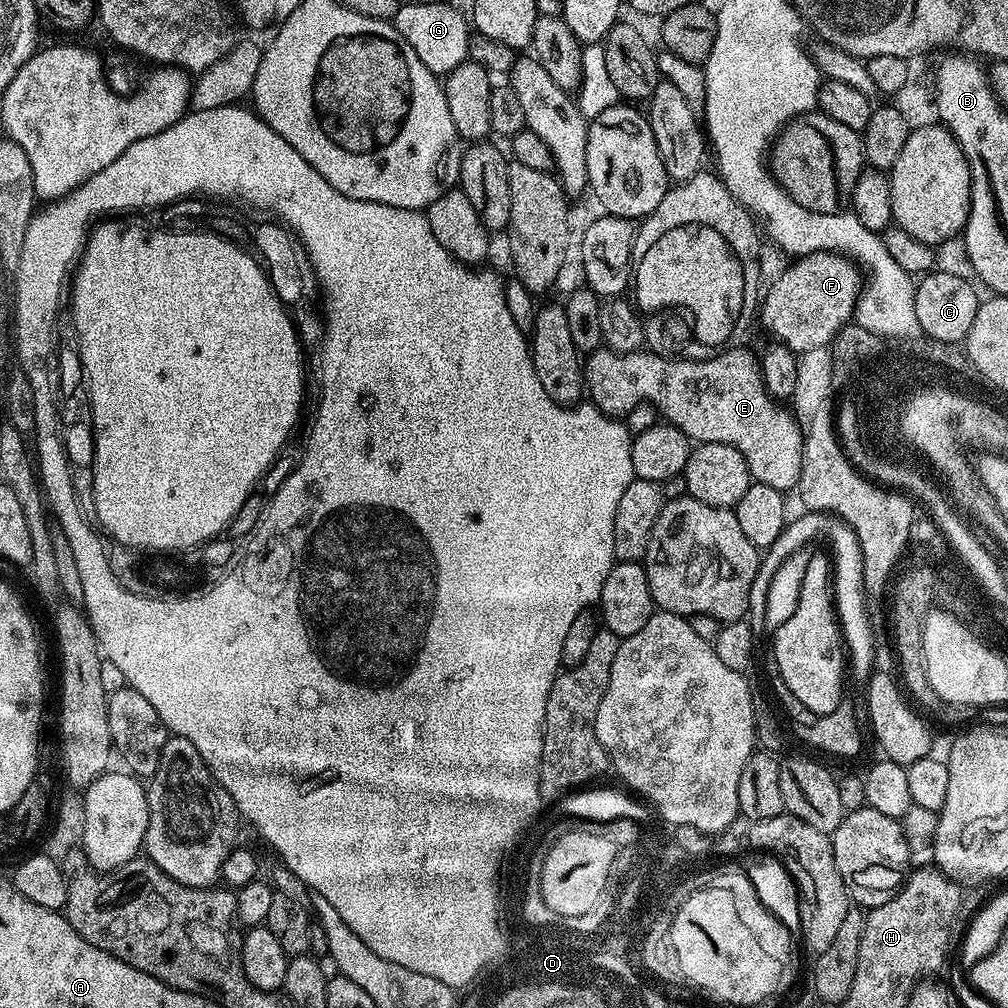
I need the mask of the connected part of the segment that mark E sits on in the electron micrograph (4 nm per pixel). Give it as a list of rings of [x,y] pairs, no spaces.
[[[601,346],[587,357],[584,369],[584,383],[586,385],[587,395],[590,397],[591,403],[595,404],[605,416],[609,418],[623,417],[631,408],[639,404],[651,404],[657,413],[667,423],[672,424],[678,430],[682,430],[687,434],[689,440],[696,444],[725,444],[726,446],[734,446],[734,450],[738,450],[738,454],[742,454],[742,458],[746,458],[746,466],[748,467],[749,477],[757,484],[765,484],[766,486],[774,486],[774,490],[787,493],[789,490],[795,489],[800,471],[802,470],[802,454],[804,453],[804,437],[805,433],[799,421],[787,407],[783,408],[783,403],[777,402],[764,384],[764,375],[760,373],[759,359],[754,355],[751,356],[744,348],[732,348],[729,352],[717,351],[708,360],[674,360],[667,356],[658,356],[651,350],[641,350],[639,352],[613,352],[607,346]]]

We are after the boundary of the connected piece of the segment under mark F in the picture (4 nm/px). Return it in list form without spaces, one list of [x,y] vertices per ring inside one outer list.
[[[812,252],[809,256],[802,256],[791,261],[792,265],[789,266],[788,269],[785,270],[784,273],[781,274],[780,277],[777,278],[776,281],[773,282],[772,285],[767,288],[762,296],[762,316],[764,312],[764,324],[769,328],[770,331],[773,332],[775,339],[779,341],[781,344],[788,345],[789,348],[792,349],[793,352],[797,354],[801,354],[806,351],[814,350],[815,348],[827,348],[829,345],[833,343],[833,340],[836,339],[836,336],[839,334],[841,328],[844,325],[847,325],[849,321],[853,319],[855,310],[856,310],[856,302],[860,299],[862,293],[862,272],[859,267],[849,257],[838,253],[838,252]]]

